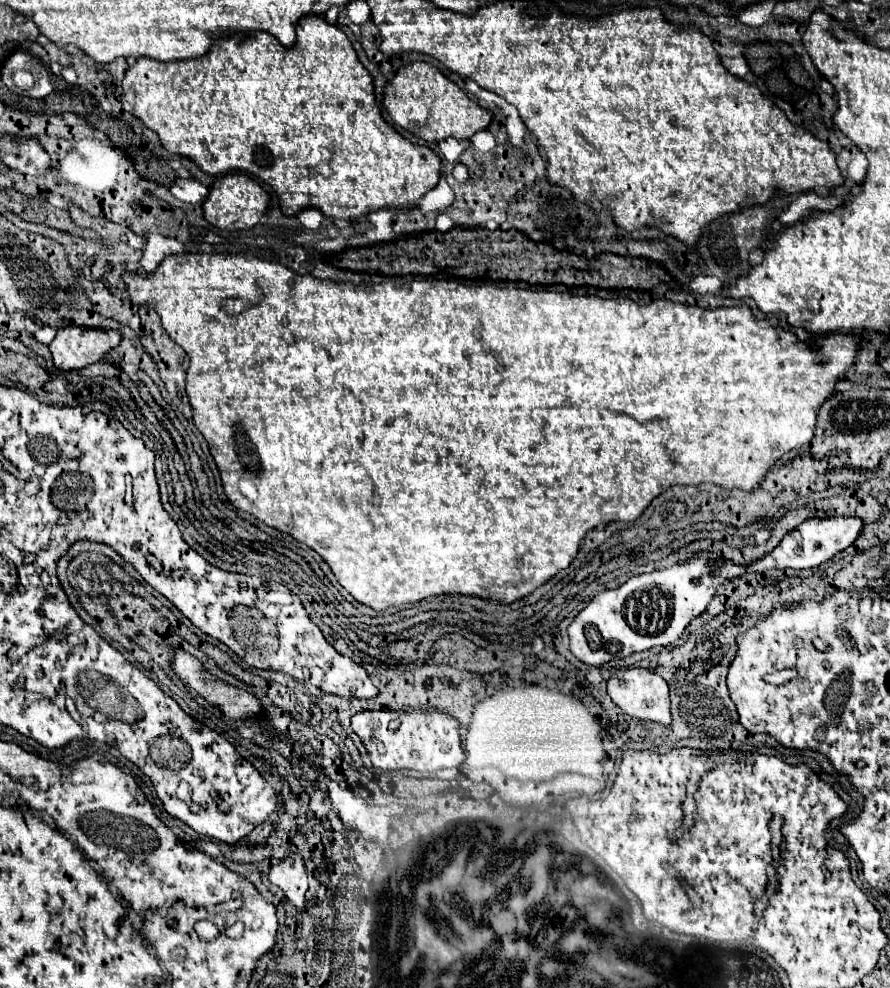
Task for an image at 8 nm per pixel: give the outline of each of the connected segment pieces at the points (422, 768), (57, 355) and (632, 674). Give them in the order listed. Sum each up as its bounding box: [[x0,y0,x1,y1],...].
[[351,710,463,772],[49,326,121,370],[607,668,671,724]]

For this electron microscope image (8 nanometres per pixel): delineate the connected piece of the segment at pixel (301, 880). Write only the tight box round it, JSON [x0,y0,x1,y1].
[269,854,309,910]

